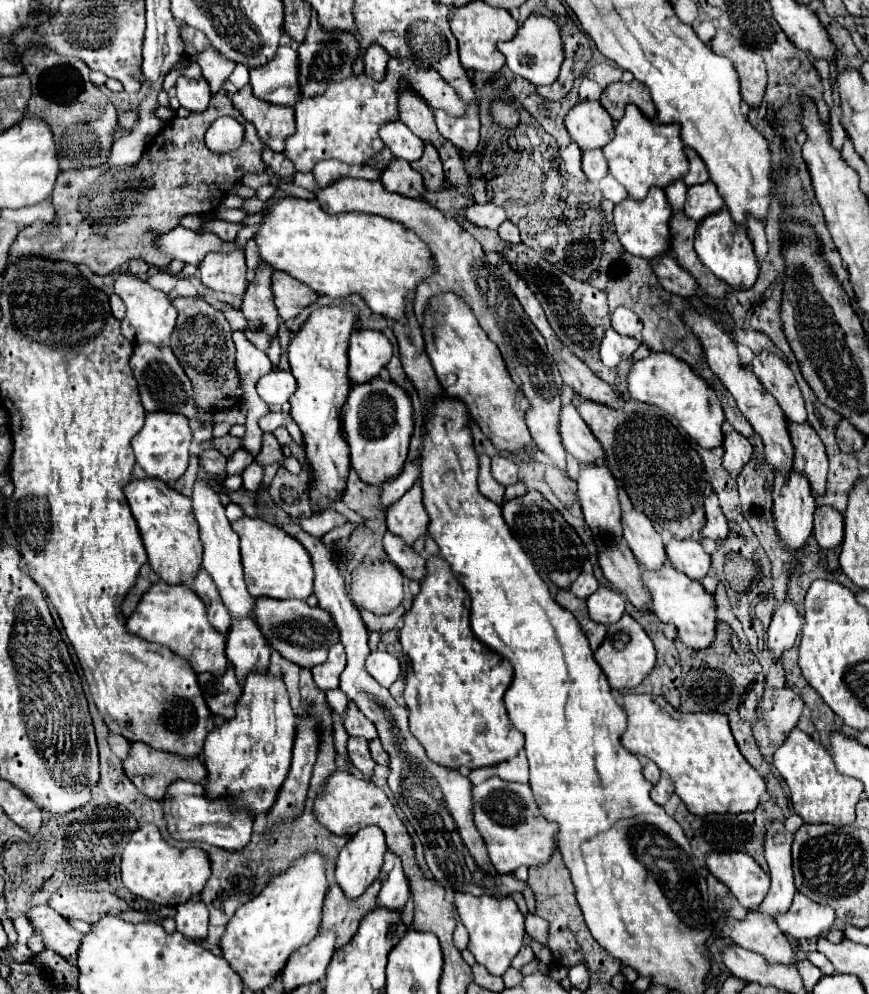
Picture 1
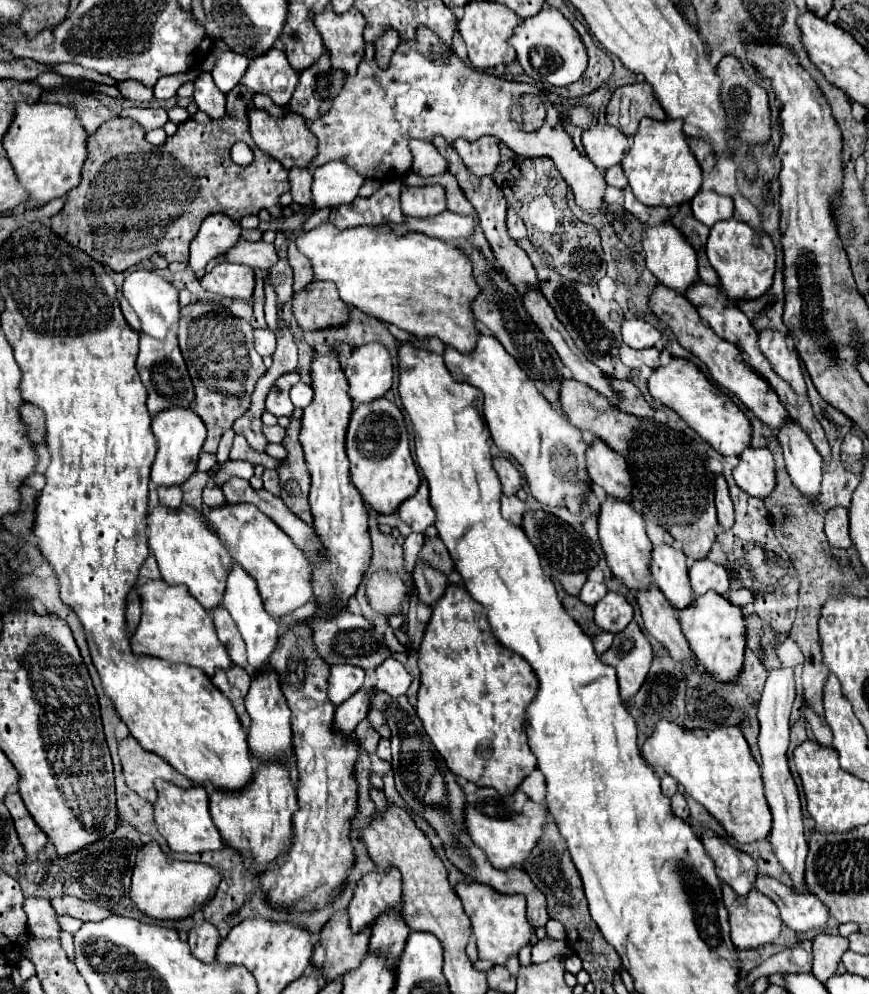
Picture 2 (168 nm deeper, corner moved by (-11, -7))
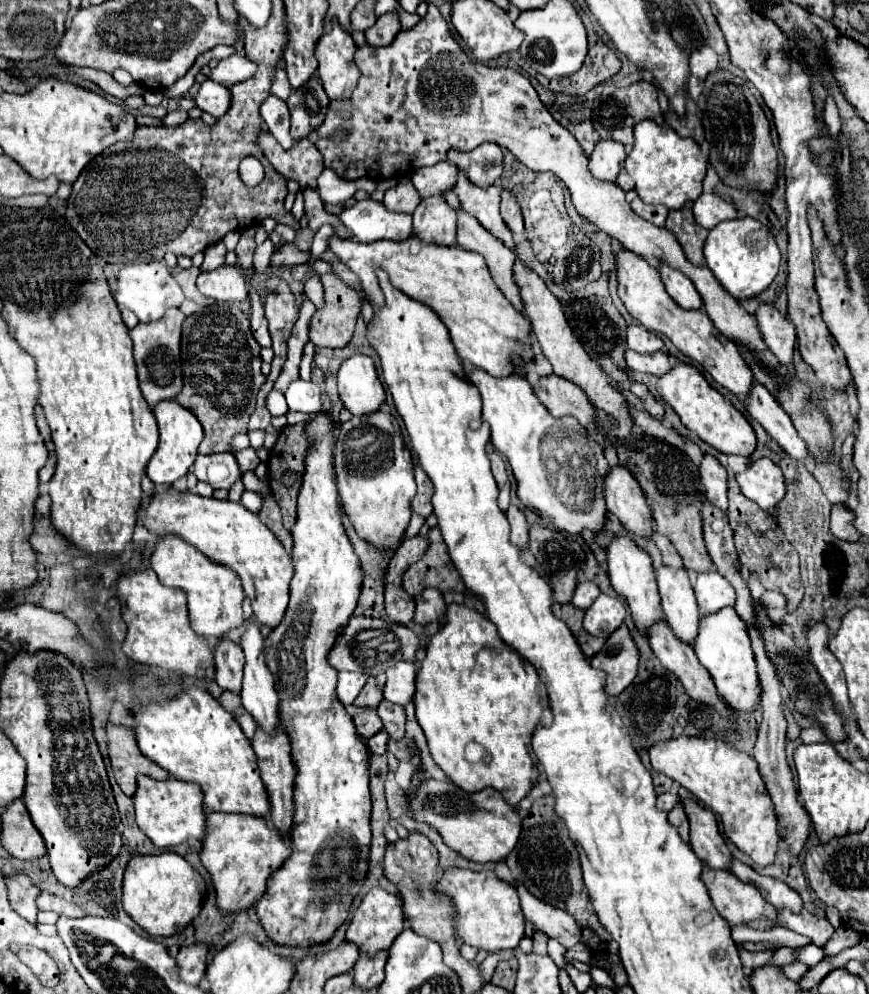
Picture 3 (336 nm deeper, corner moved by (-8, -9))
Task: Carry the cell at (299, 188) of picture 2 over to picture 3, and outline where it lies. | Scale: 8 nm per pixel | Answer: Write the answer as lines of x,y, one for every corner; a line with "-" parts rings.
305,189
303,195
305,195
305,217
307,217
309,229
313,233
317,233
321,225
331,225
335,229
335,237
351,239
349,229
345,229
345,225
341,225
341,221
337,221
337,217
333,217
331,213
325,211
323,201
321,201
321,197
317,197
315,189

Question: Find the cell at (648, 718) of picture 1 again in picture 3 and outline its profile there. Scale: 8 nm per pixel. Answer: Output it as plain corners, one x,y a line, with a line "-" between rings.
677,737
661,741
649,751
655,771
665,773
673,781
691,791
707,809
723,821
723,831
743,853
759,865
771,865
779,847
775,809
767,793
765,781
757,769
757,761
721,739

